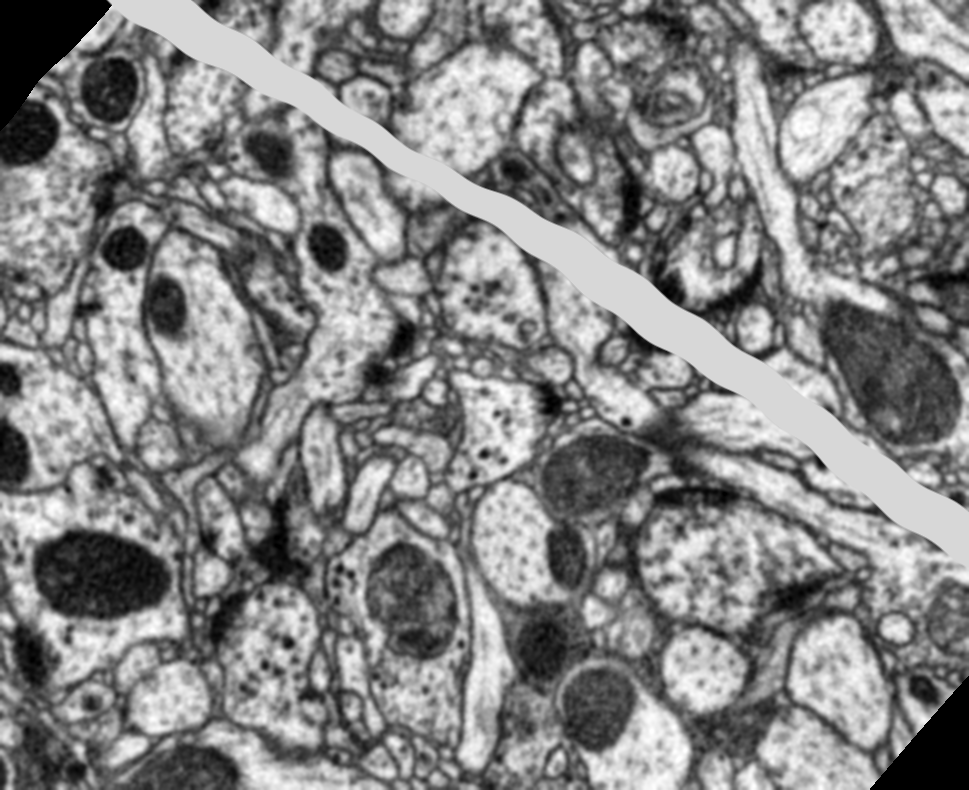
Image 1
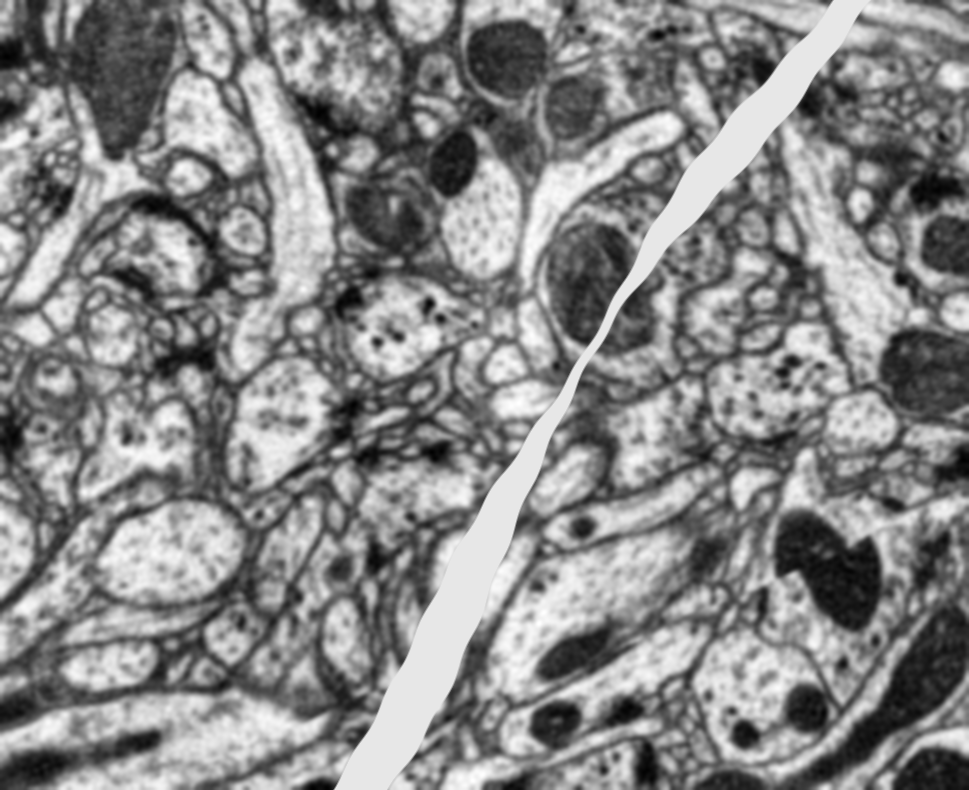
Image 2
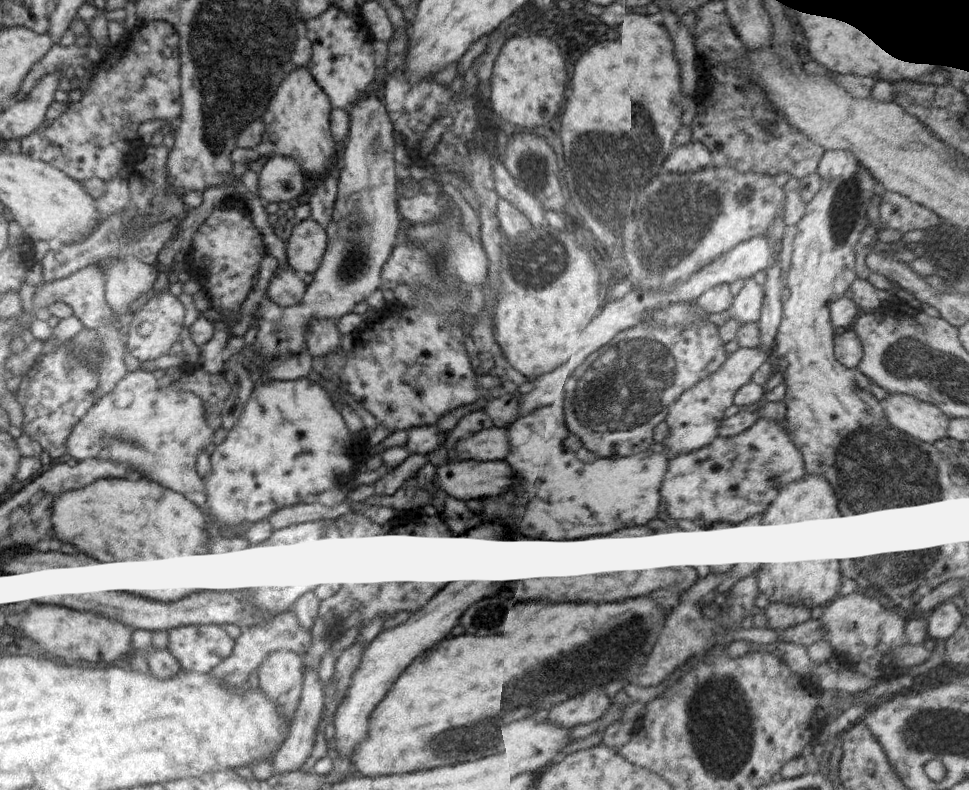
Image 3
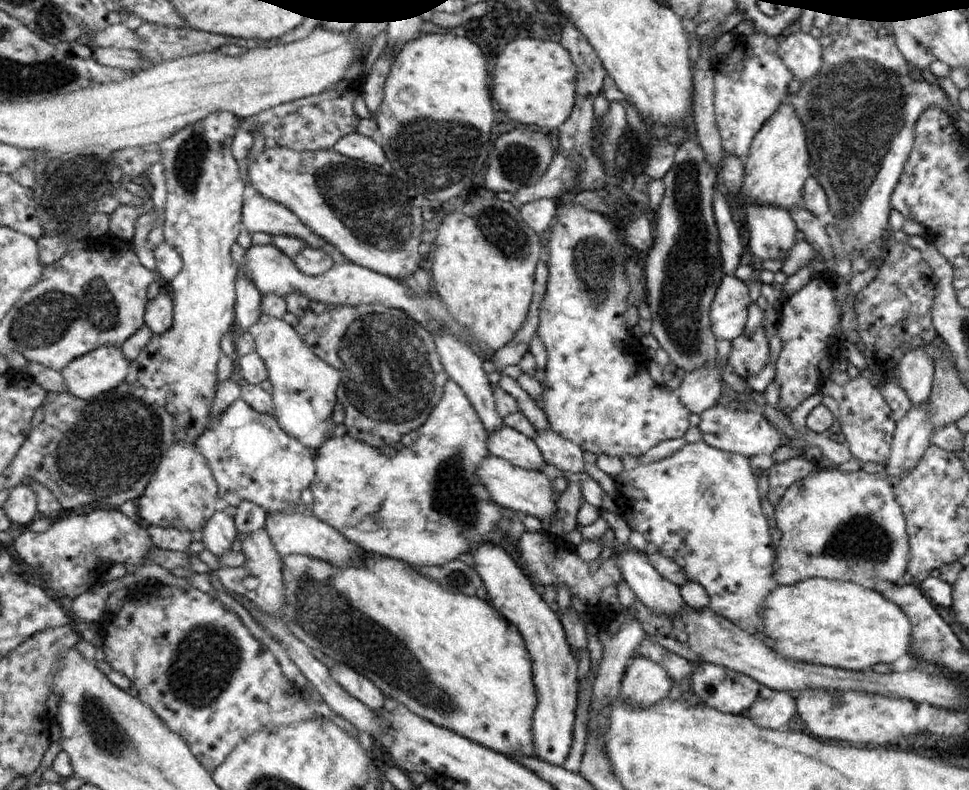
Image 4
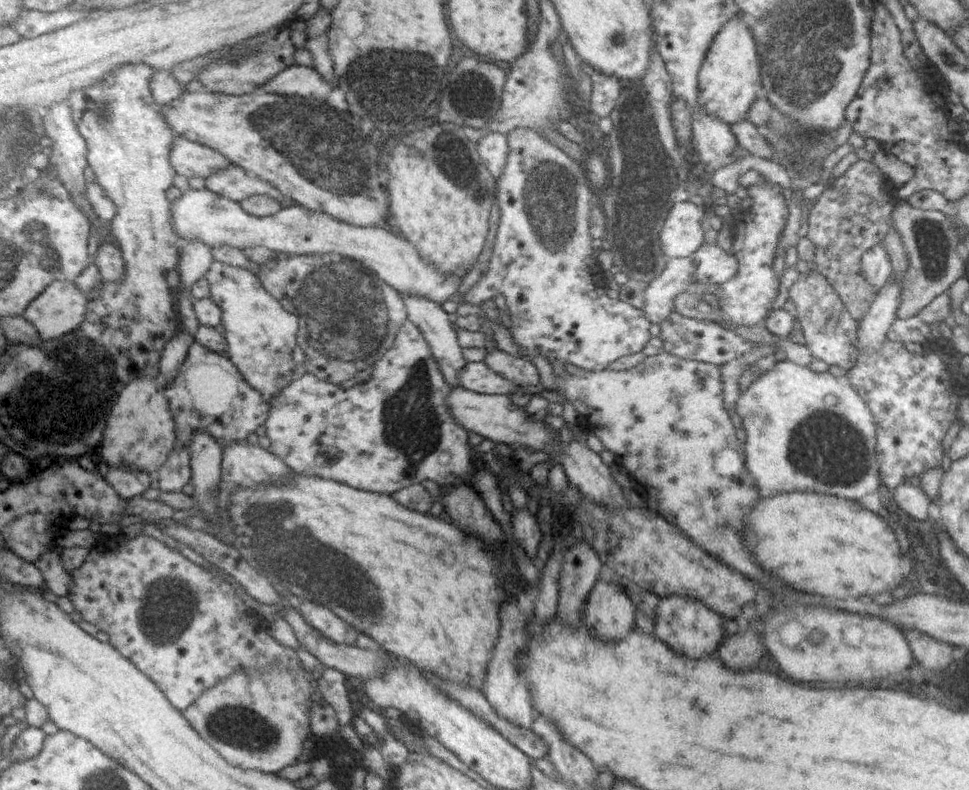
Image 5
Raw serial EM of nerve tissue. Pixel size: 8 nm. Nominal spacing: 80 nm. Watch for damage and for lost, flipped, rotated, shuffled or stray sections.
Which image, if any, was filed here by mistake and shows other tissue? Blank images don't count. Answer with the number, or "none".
none

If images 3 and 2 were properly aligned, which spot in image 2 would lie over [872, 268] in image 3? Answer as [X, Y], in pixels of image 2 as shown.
[870, 141]

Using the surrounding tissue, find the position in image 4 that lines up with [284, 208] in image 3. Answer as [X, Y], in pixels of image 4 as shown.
[765, 272]

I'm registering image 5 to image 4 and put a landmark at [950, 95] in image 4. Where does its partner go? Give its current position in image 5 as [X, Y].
[898, 11]

